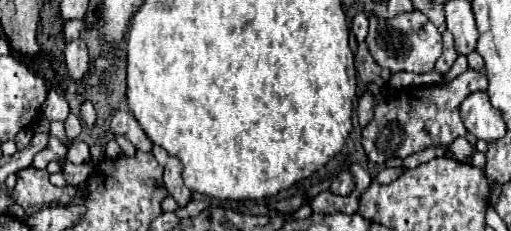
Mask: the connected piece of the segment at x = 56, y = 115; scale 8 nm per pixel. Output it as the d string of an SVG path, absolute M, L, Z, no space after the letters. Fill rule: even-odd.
M50 91L42 105L42 115L48 121L64 121L68 117L68 113L70 113L68 101L62 95L58 95L56 91Z

